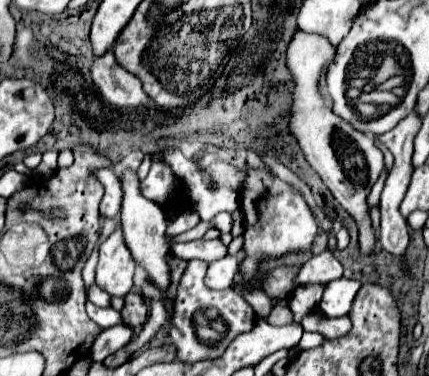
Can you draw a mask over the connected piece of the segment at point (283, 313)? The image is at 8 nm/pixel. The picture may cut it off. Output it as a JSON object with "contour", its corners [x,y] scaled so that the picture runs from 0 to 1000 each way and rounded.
{"contour":[[[643,811],[634,822],[634,832],[625,838],[625,859],[629,864],[671,864],[681,859],[681,827],[671,811]]]}

